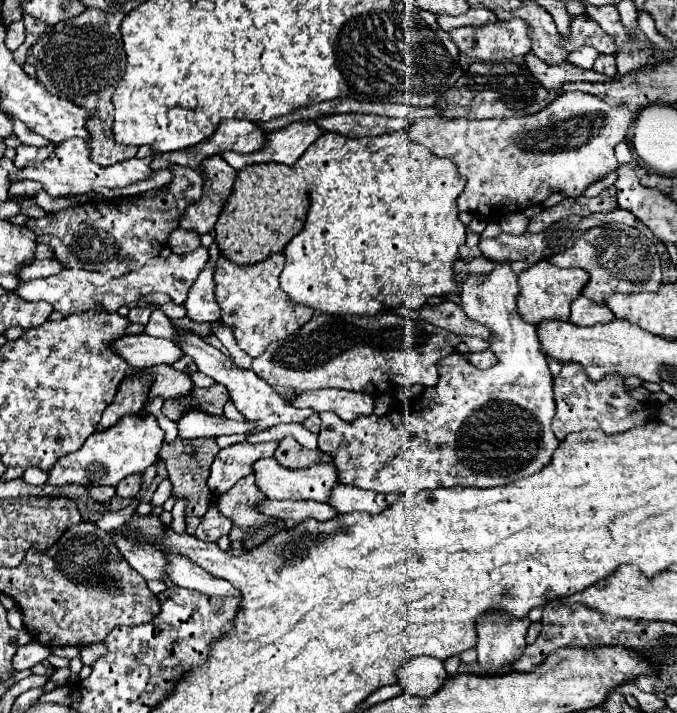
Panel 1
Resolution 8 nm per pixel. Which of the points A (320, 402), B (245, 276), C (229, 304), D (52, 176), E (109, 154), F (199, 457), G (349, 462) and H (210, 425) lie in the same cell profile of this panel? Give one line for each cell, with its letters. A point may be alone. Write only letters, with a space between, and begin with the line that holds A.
A
B C
D
E
F
G
H

